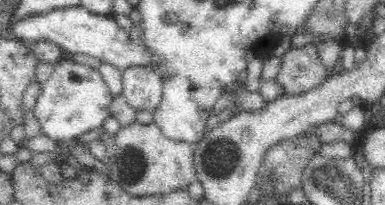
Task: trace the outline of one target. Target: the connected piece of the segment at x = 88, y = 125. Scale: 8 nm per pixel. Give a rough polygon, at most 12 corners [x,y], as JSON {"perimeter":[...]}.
{"perimeter":[[63,58],[33,114],[63,145],[93,133],[114,97],[98,69]]}

